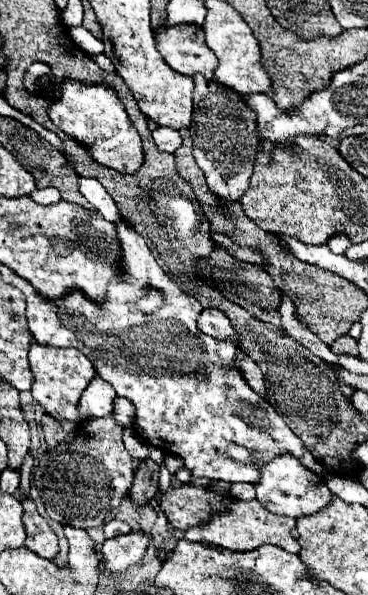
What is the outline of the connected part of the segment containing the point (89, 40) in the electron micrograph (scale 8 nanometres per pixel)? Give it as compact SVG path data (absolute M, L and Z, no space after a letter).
M75 26L75 28L69 28L69 36L71 40L81 48L85 50L87 54L103 54L103 42L97 40L89 30L85 30L83 26Z

